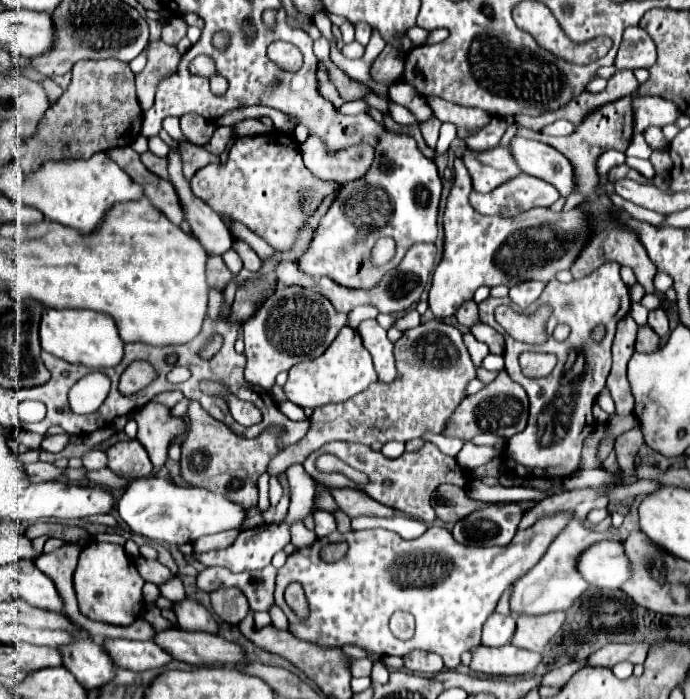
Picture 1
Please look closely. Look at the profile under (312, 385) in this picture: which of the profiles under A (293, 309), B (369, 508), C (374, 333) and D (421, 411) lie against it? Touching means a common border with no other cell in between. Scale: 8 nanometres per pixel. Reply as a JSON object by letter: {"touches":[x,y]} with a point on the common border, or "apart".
{"A":{"touches":[322,352]},"B":"apart","C":{"touches":[369,353]},"D":{"touches":[348,398]}}

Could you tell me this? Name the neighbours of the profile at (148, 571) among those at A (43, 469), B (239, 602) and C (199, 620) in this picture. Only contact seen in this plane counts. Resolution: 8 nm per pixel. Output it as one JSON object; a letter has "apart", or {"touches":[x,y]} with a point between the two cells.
{"A":"apart","B":"apart","C":"apart"}

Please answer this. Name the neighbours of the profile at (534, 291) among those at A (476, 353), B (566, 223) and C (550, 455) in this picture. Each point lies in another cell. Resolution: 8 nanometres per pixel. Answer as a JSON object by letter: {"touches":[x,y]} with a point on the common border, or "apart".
{"A":"apart","B":{"touches":[527,281]},"C":{"touches":[539,296]}}

